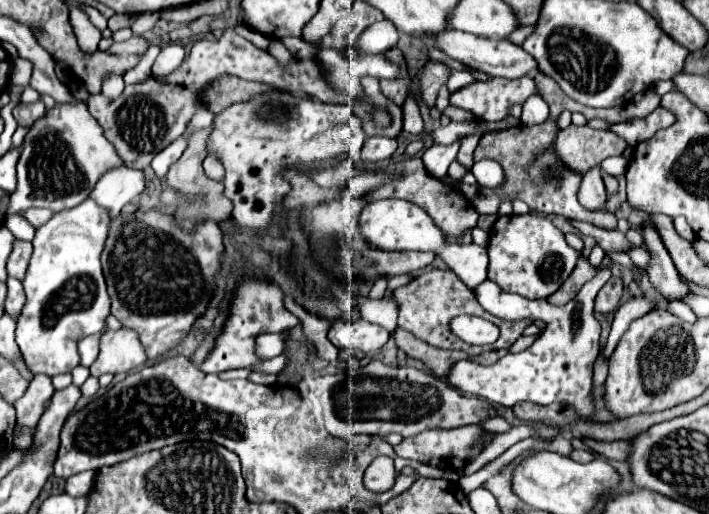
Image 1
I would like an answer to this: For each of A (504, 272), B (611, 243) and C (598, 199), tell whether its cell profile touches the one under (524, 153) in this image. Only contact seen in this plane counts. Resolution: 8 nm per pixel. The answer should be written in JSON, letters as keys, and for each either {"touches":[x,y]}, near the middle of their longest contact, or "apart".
{"A":{"touches":[540,212]},"B":{"touches":[603,228]},"C":{"touches":[577,192]}}

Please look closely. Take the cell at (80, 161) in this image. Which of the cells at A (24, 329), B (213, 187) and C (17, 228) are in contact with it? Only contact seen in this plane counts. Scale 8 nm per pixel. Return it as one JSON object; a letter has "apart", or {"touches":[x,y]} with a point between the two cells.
{"A":{"touches":[78,203]},"B":"apart","C":{"touches":[12,215]}}

